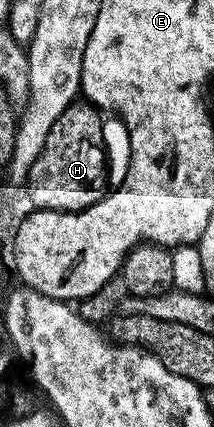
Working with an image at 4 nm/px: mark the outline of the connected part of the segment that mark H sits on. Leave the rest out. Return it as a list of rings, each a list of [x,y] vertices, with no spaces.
[[[77,100],[70,103],[66,112],[54,120],[54,128],[50,128],[50,136],[46,136],[46,144],[42,144],[42,152],[38,160],[30,168],[26,185],[28,198],[38,210],[67,210],[75,212],[93,206],[102,200],[106,193],[104,187],[104,122],[101,111],[87,100]]]

